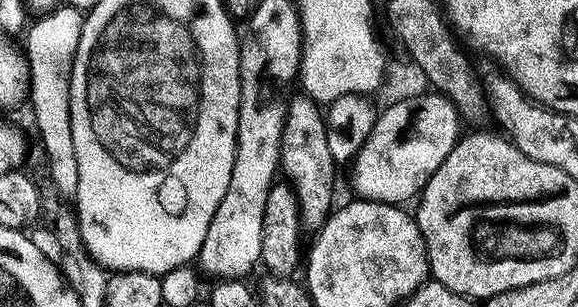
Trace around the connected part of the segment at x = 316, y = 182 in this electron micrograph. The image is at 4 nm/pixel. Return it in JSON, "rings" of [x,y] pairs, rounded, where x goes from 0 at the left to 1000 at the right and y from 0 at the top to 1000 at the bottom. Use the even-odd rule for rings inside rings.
{"rings":[[[514,303],[512,309],[493,362],[484,547],[488,567],[521,570],[514,583],[514,603],[510,599],[521,720],[526,736],[548,739],[564,717],[566,684],[571,678],[562,648],[569,648],[576,635],[576,577],[583,534],[569,495],[564,391],[554,345],[528,306]]]}

